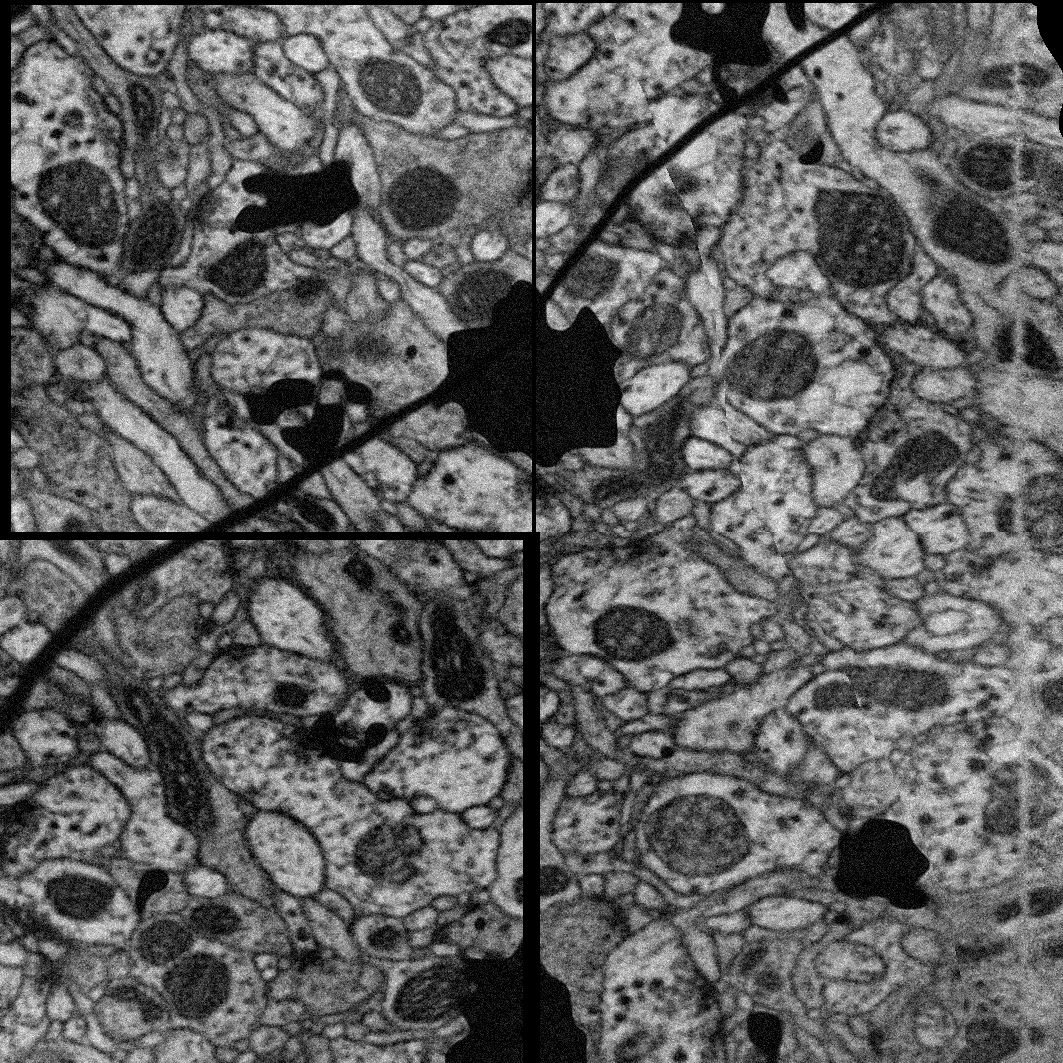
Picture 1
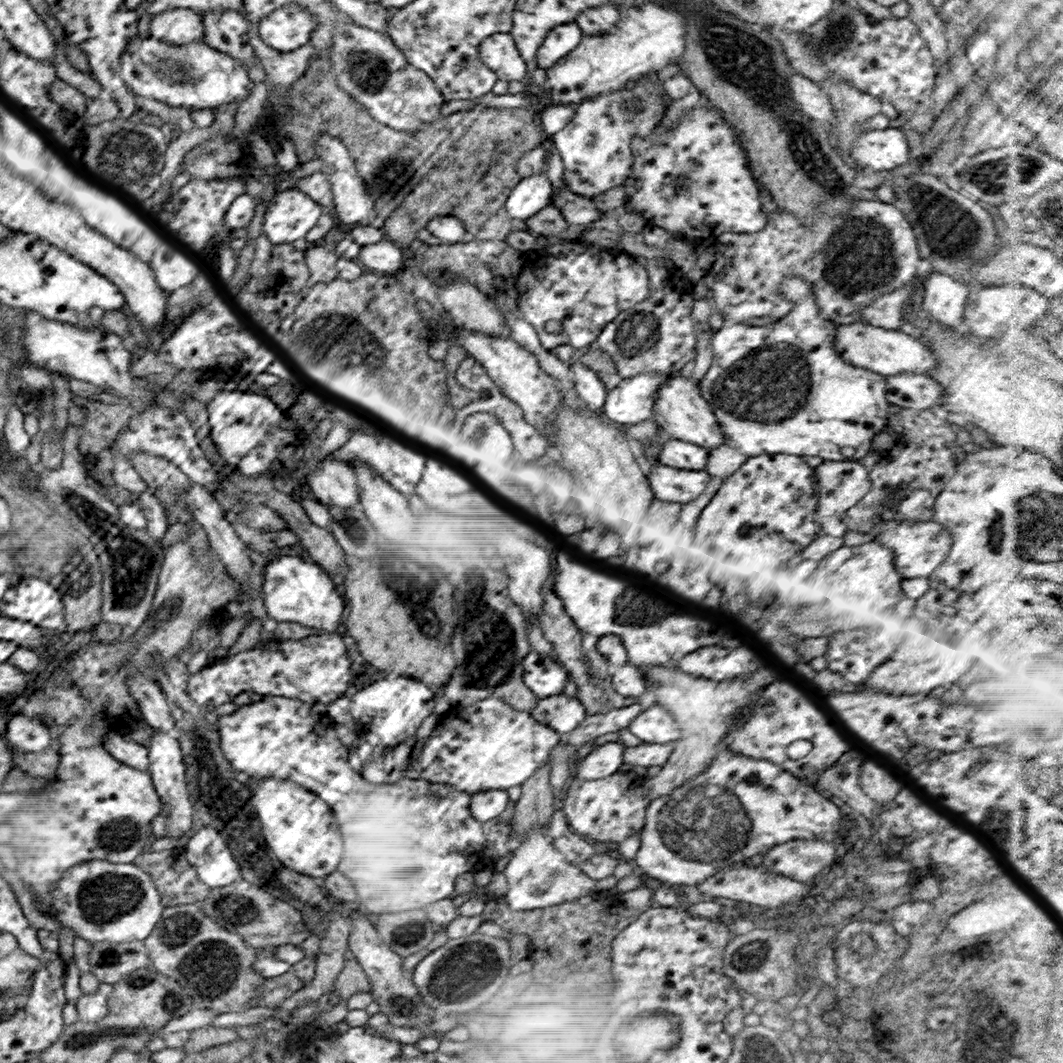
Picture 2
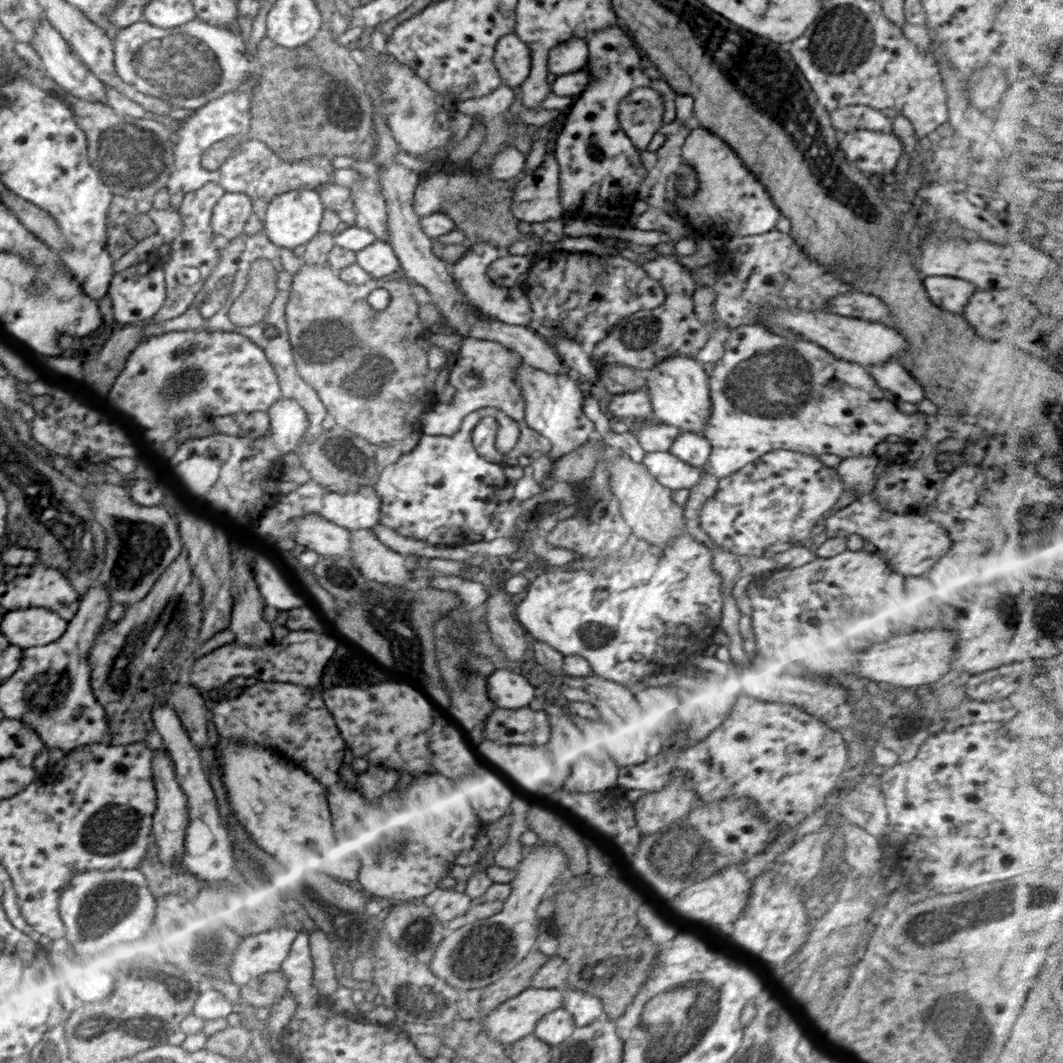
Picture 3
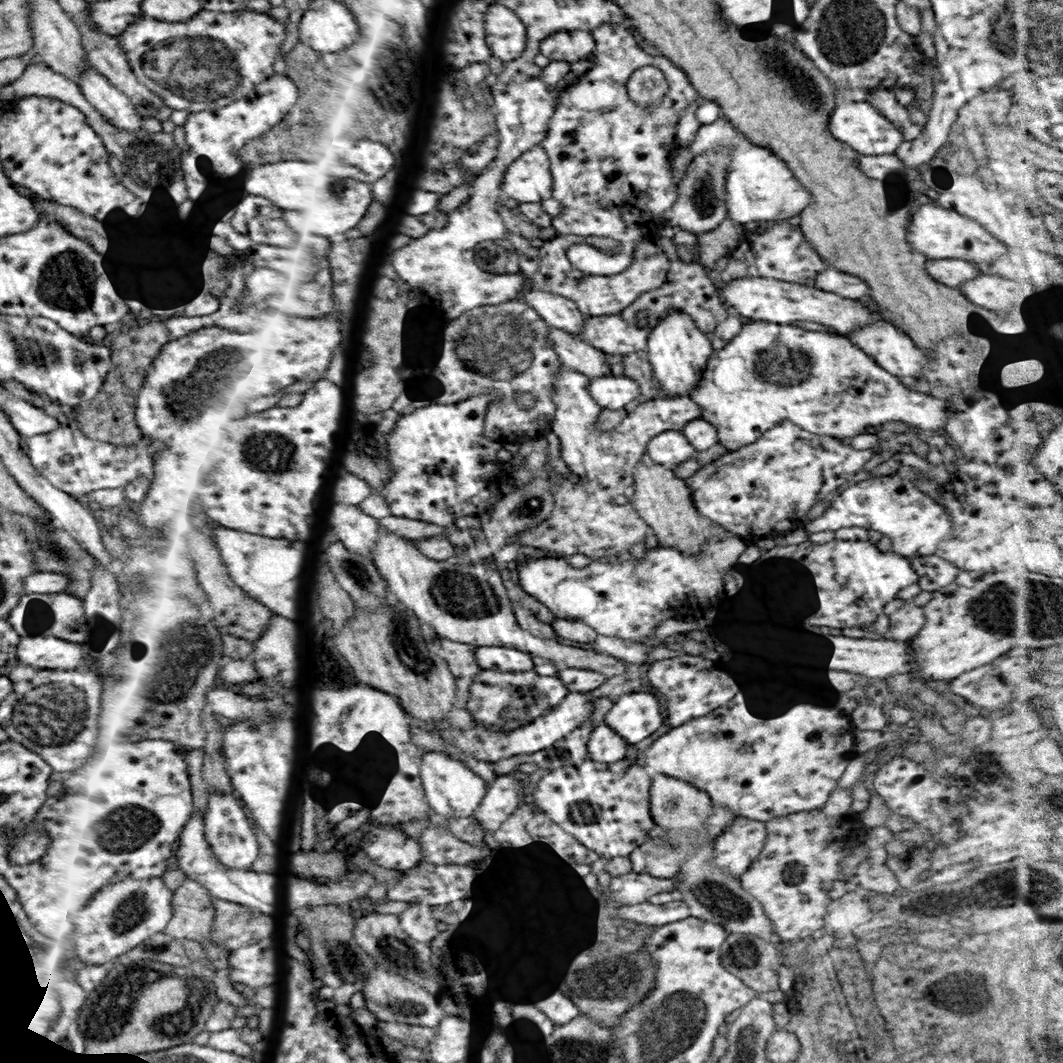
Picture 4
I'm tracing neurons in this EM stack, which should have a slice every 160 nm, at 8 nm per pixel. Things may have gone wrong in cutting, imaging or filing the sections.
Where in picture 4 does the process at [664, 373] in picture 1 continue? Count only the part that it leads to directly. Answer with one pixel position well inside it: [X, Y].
[614, 393]

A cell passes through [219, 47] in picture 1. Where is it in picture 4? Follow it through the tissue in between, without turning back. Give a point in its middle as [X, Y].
[168, 2]

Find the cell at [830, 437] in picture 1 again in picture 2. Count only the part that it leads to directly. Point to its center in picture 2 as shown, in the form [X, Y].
[841, 486]

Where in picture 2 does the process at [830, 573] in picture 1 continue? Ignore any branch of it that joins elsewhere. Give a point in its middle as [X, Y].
[856, 654]

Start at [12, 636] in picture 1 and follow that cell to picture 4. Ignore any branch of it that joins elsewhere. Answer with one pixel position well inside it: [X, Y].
[63, 615]

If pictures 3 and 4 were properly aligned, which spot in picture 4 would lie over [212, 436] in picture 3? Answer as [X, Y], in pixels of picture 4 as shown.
[258, 408]

